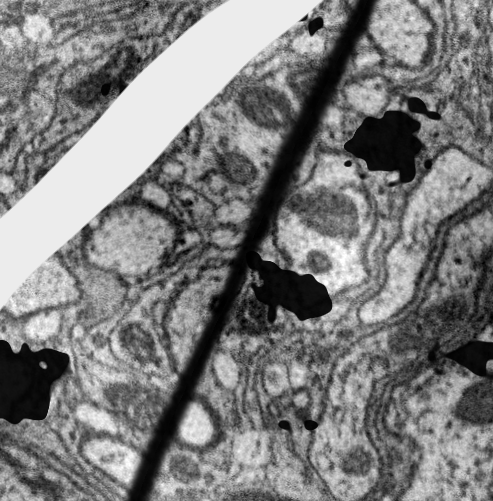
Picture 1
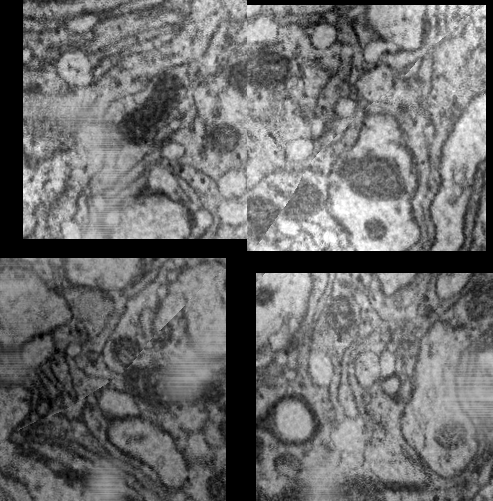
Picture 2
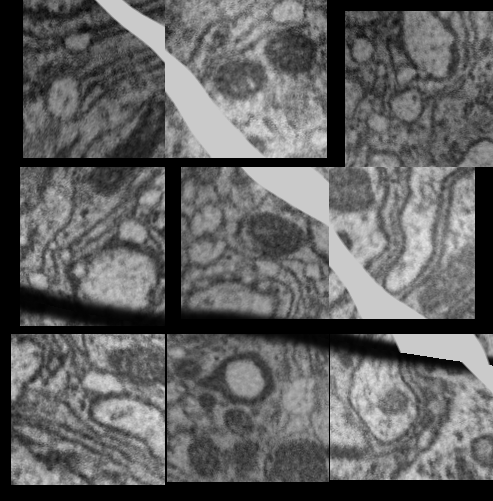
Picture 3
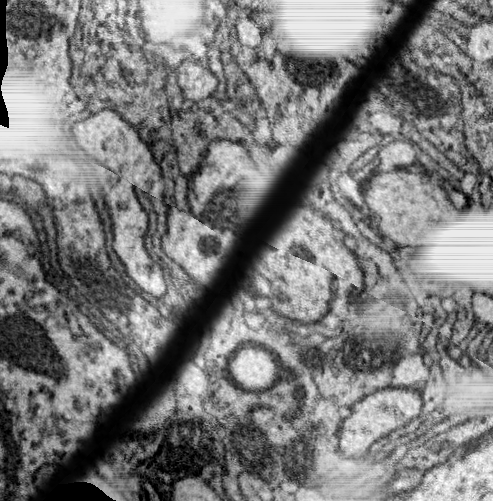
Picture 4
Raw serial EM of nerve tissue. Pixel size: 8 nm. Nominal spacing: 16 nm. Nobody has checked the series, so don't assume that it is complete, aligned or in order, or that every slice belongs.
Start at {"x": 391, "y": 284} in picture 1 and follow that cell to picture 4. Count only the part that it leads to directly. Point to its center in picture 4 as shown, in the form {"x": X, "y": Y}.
{"x": 114, "y": 143}

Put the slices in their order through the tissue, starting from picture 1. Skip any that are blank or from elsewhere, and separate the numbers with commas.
1, 3, 2, 4

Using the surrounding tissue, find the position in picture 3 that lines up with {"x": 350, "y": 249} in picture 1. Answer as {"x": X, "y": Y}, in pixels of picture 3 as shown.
{"x": 368, "y": 219}

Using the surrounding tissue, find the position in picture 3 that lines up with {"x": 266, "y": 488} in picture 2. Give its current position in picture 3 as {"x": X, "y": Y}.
{"x": 216, "y": 442}

